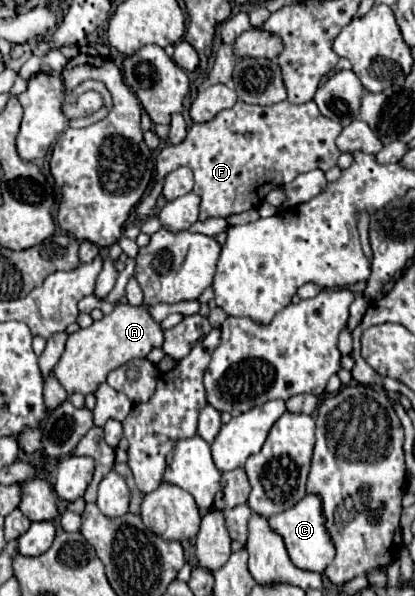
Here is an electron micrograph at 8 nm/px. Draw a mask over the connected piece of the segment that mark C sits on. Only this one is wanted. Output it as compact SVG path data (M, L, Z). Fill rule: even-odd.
M306 494L300 502L296 502L288 510L270 516L268 522L270 522L272 530L282 534L286 550L290 554L290 560L298 568L310 570L310 572L324 572L326 566L334 560L336 548L332 544L328 528L326 528L326 518L324 518L324 512L322 512L322 500L320 500L318 494Z

